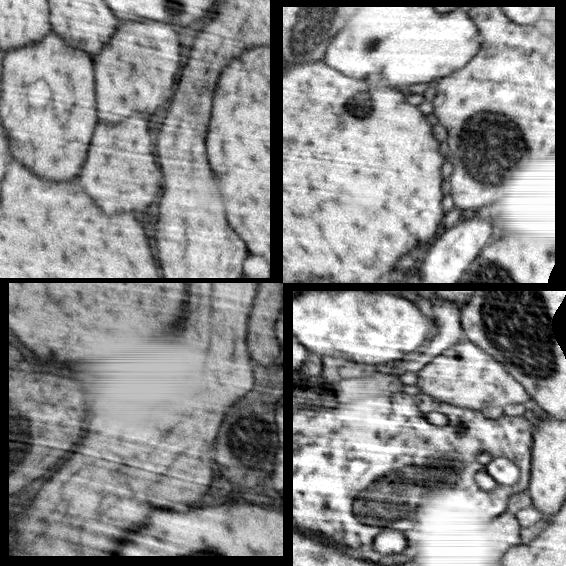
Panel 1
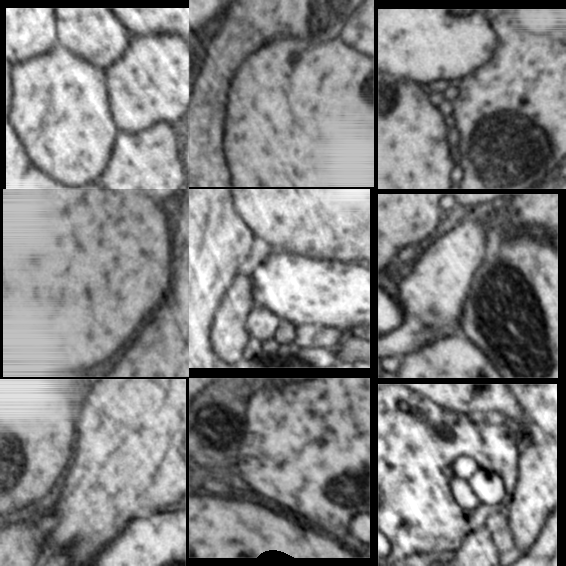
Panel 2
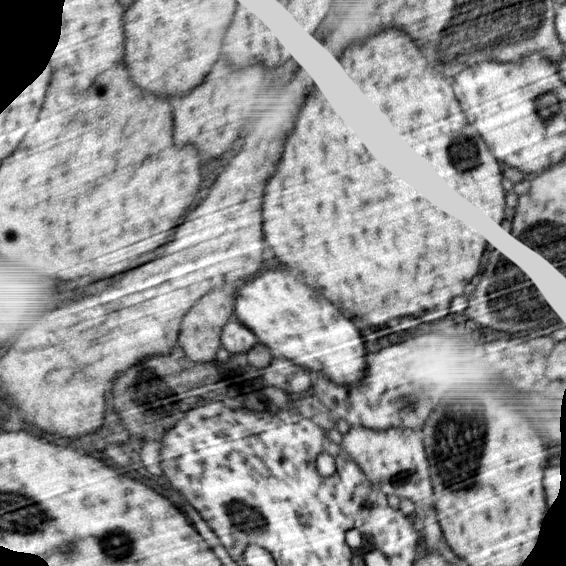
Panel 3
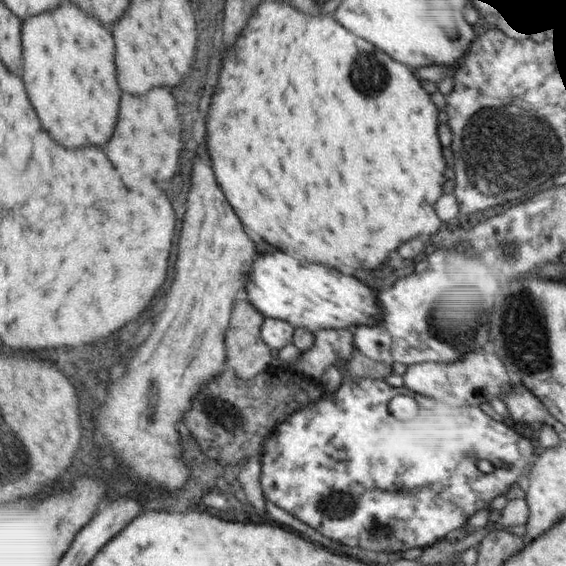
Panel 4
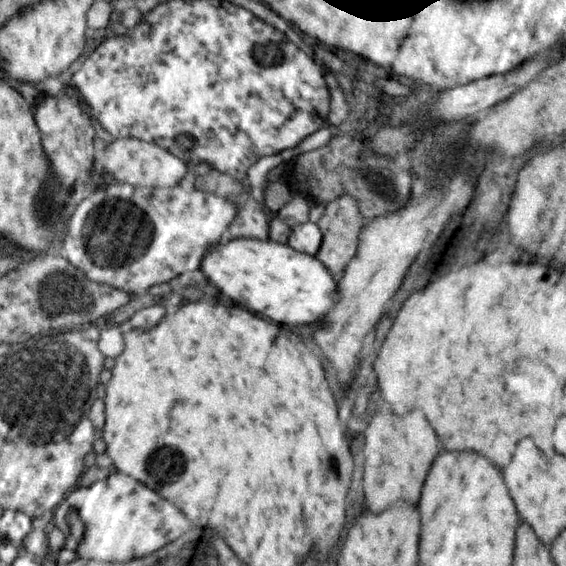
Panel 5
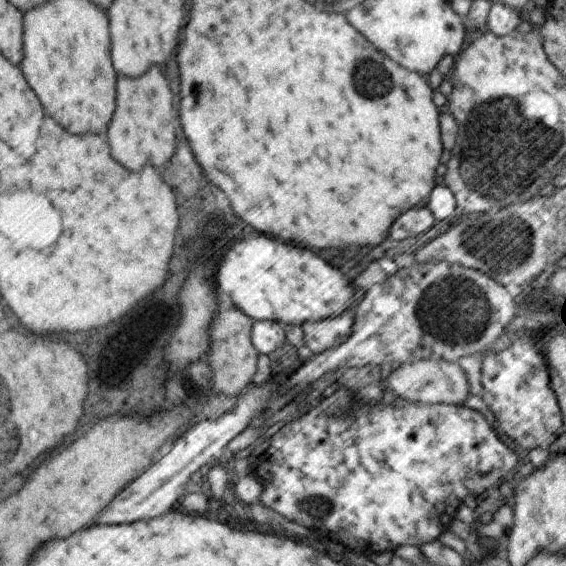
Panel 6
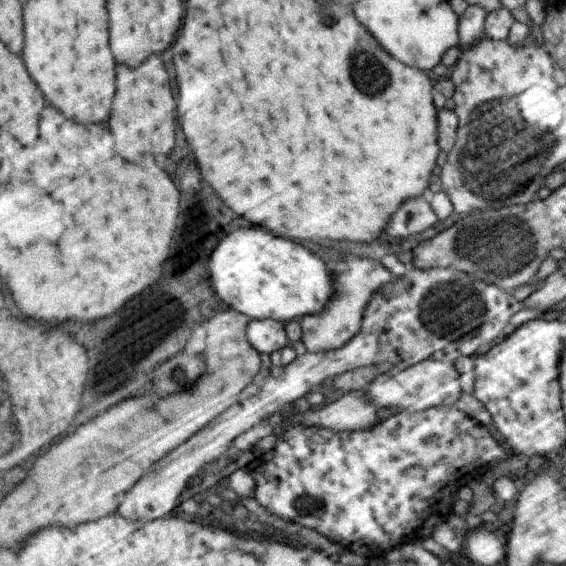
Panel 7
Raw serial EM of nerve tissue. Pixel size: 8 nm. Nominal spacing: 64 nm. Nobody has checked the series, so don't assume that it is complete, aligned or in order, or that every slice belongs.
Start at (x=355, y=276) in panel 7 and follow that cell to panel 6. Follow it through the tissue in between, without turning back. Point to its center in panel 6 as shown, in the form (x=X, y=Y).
(x=321, y=336)

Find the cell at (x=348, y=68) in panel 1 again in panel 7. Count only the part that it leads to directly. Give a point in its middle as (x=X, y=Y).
(x=416, y=25)

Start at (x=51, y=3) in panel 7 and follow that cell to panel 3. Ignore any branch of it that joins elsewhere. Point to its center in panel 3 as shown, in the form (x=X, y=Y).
(x=185, y=15)

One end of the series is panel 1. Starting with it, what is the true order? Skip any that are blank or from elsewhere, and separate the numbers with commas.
1, 2, 3, 4, 5, 6, 7

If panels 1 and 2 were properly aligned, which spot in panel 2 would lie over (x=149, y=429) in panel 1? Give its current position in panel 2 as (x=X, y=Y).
(x=130, y=441)

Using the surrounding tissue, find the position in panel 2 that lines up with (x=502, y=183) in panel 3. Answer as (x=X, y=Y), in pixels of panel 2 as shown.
(x=432, y=98)

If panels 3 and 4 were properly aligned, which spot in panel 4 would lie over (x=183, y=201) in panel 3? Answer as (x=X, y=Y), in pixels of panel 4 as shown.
(x=164, y=233)

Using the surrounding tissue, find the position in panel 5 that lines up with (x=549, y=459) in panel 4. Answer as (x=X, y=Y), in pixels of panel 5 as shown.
(x=55, y=69)

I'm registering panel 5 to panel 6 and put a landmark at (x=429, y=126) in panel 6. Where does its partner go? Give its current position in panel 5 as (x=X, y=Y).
(x=114, y=420)

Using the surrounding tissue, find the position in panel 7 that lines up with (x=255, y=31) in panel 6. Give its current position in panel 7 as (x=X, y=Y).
(x=255, y=31)

